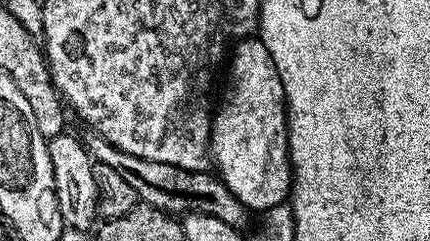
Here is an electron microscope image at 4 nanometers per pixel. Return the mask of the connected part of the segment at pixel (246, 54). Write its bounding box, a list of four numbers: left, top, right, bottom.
[210,35,290,211]

